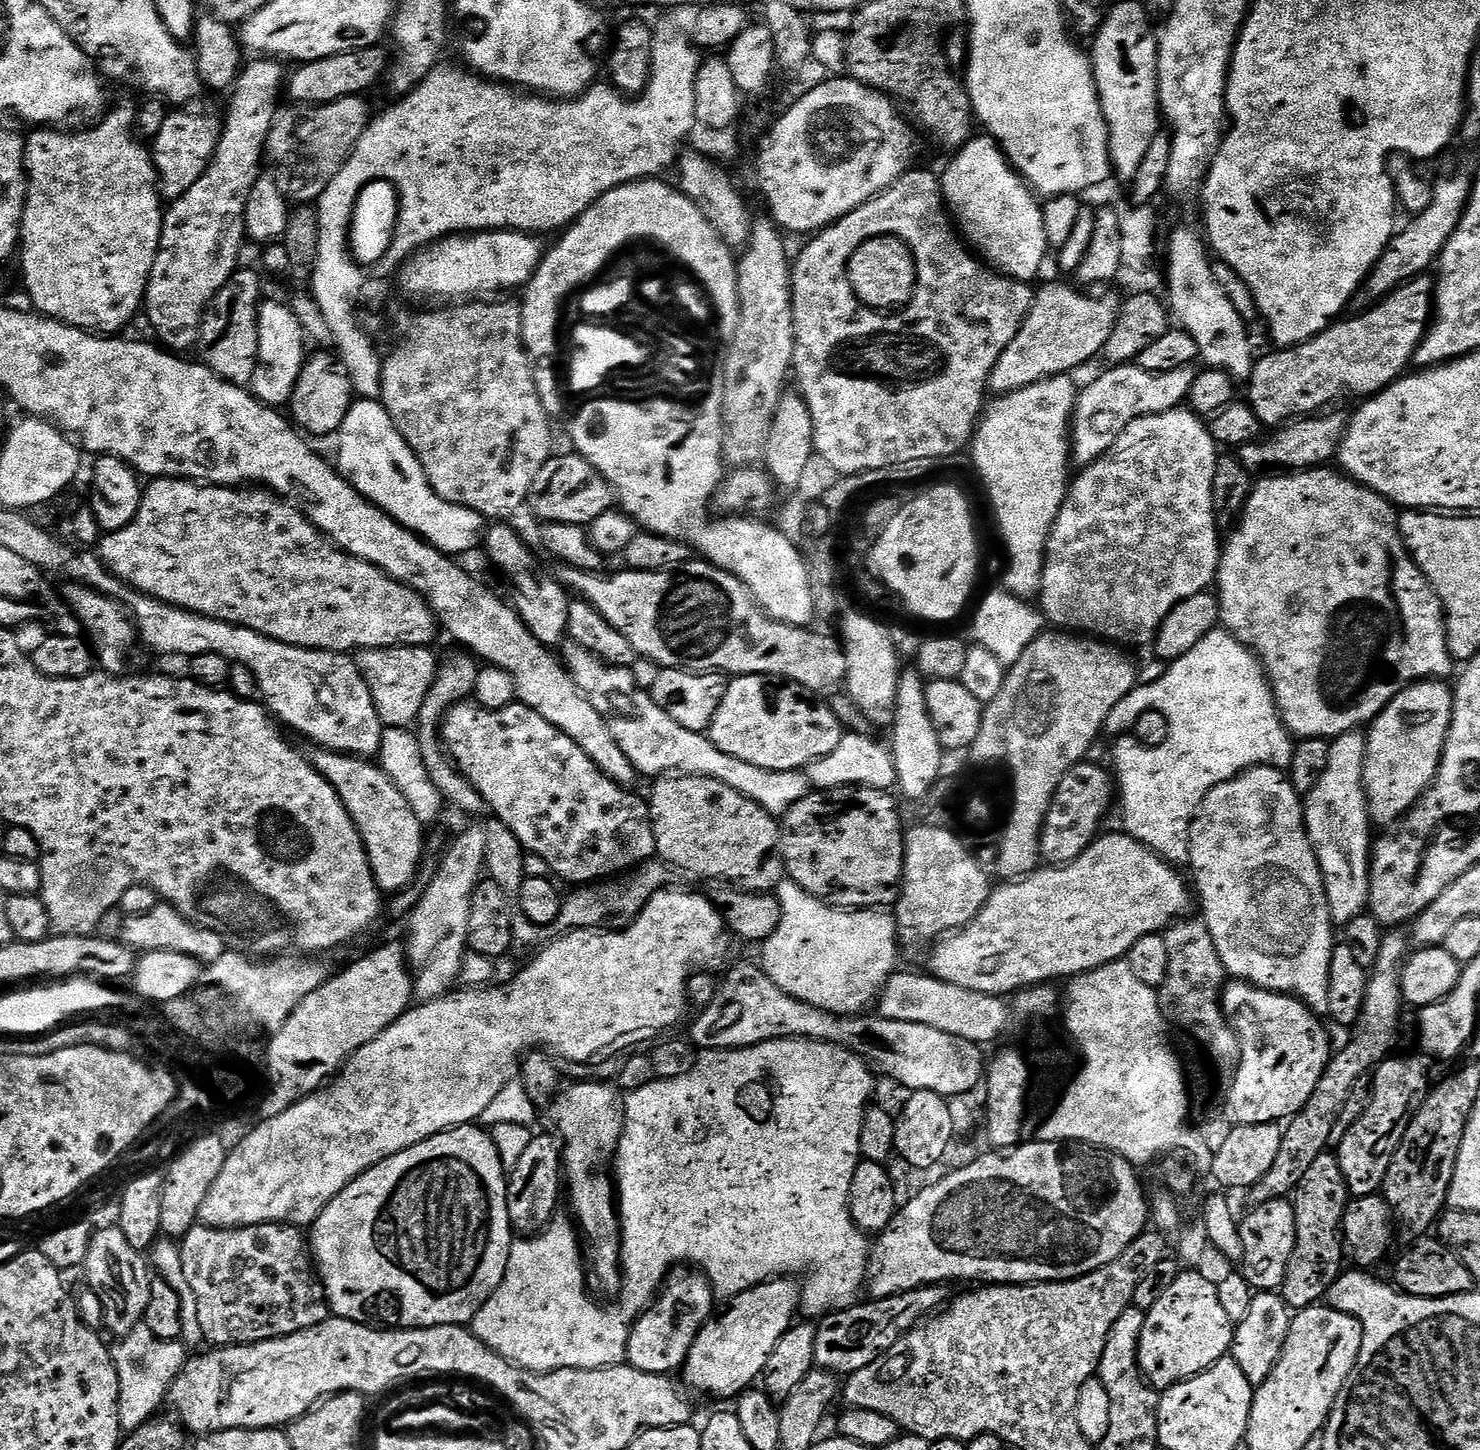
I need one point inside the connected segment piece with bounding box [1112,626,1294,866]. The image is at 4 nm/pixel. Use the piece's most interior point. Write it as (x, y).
(1223, 719)

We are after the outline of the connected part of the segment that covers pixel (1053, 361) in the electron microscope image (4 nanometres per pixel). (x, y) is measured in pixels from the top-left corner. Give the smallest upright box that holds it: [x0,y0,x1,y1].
[988,284,1121,393]

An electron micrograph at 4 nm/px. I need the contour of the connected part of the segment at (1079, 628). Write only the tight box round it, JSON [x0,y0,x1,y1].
[1038,406,1222,649]

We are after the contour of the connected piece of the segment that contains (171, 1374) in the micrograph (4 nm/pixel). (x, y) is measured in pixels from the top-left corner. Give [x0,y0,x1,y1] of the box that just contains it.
[112,1326,190,1433]

